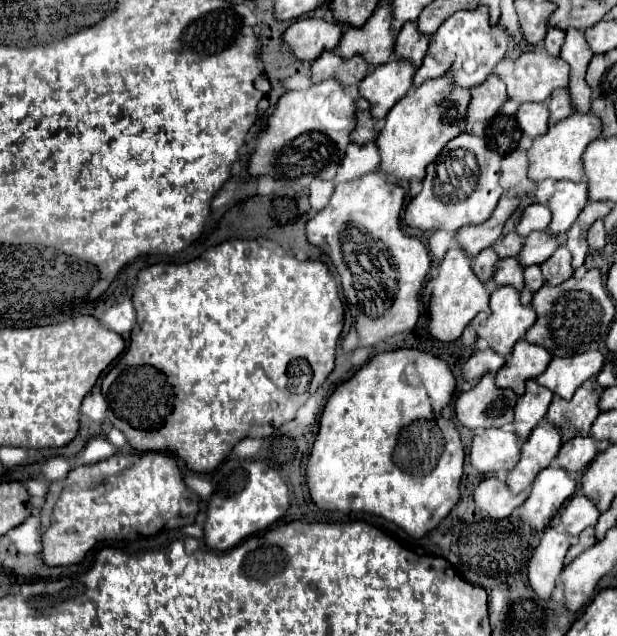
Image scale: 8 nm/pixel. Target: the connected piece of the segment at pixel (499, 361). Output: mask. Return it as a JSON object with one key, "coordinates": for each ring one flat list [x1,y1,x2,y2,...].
{"coordinates":[[491,349,485,351,475,351,467,363,463,365,463,379,471,385,475,385,485,373,497,373,505,365,505,359,497,355]]}

